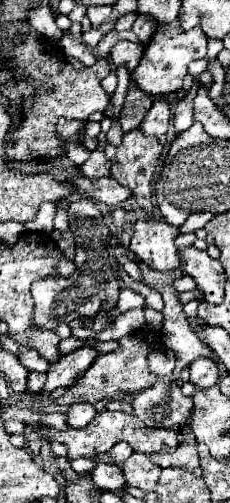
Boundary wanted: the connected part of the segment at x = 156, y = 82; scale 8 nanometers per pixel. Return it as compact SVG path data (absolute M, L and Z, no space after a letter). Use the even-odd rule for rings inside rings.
M173 20L169 26L159 26L151 42L145 46L143 60L133 72L135 82L139 84L139 90L151 96L161 96L161 94L173 94L181 88L183 78L187 74L187 66L193 60L201 60L207 54L207 36L201 32L201 28L193 28L183 32L179 28L179 20Z

